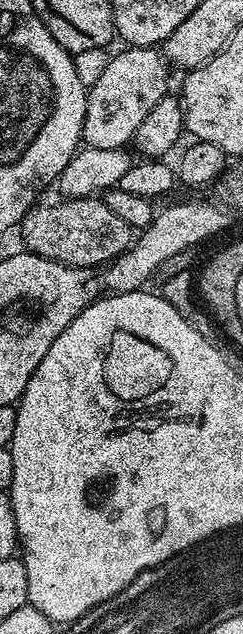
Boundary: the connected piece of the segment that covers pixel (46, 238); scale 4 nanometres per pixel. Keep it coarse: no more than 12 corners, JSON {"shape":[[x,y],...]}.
{"shape":[[100,197],[34,204],[28,253],[101,268],[134,228]]}

